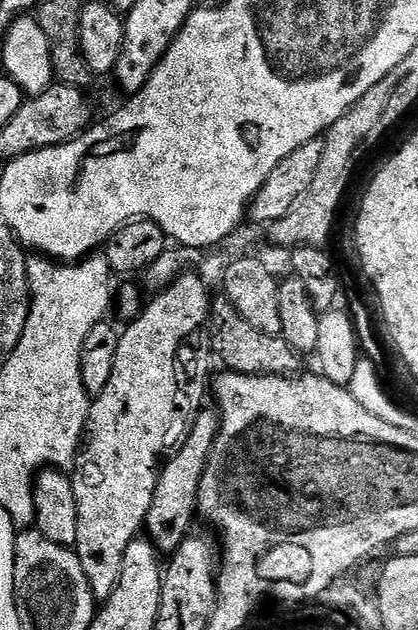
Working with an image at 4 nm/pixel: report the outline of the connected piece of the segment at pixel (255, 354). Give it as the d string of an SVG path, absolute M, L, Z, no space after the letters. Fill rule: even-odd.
M219 296L211 304L209 323L209 346L224 362L227 370L236 370L238 374L285 374L294 375L300 369L300 355L278 334L257 332L226 296Z

